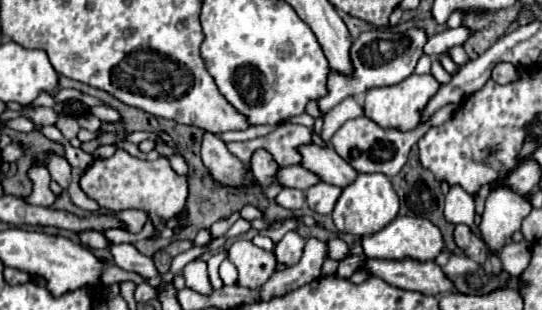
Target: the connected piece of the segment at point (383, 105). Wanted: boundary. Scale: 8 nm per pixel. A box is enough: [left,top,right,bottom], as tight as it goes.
[363,74,439,132]

